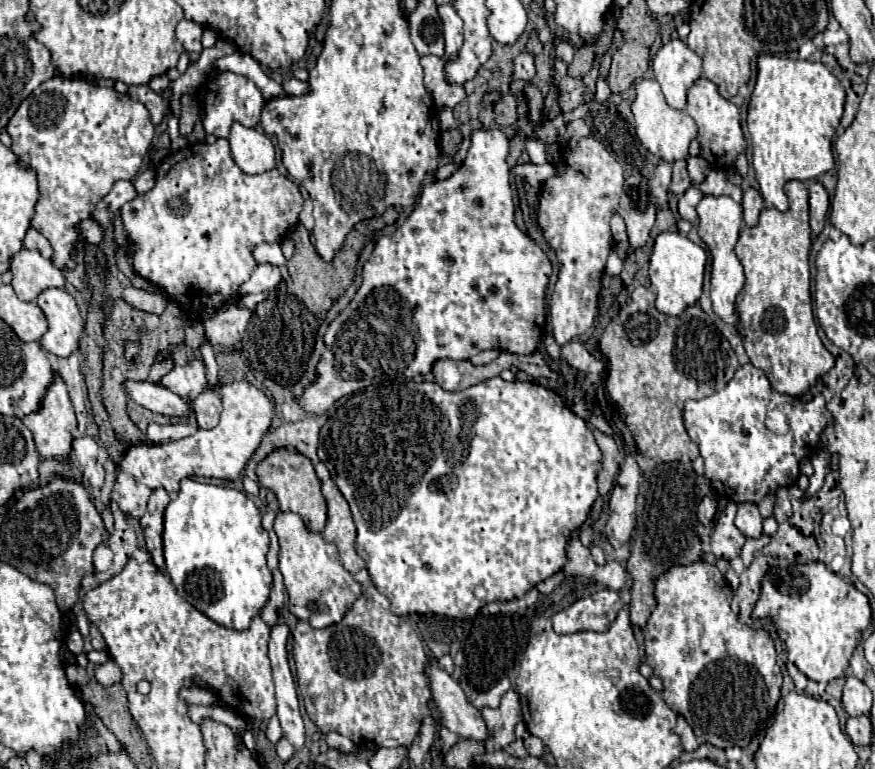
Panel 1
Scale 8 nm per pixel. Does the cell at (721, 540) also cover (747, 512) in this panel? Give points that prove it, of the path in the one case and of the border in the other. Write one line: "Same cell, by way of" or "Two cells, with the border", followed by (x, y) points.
Two cells, with the border (738, 504), (738, 510), (735, 517), (735, 524), (736, 527), (747, 538)

